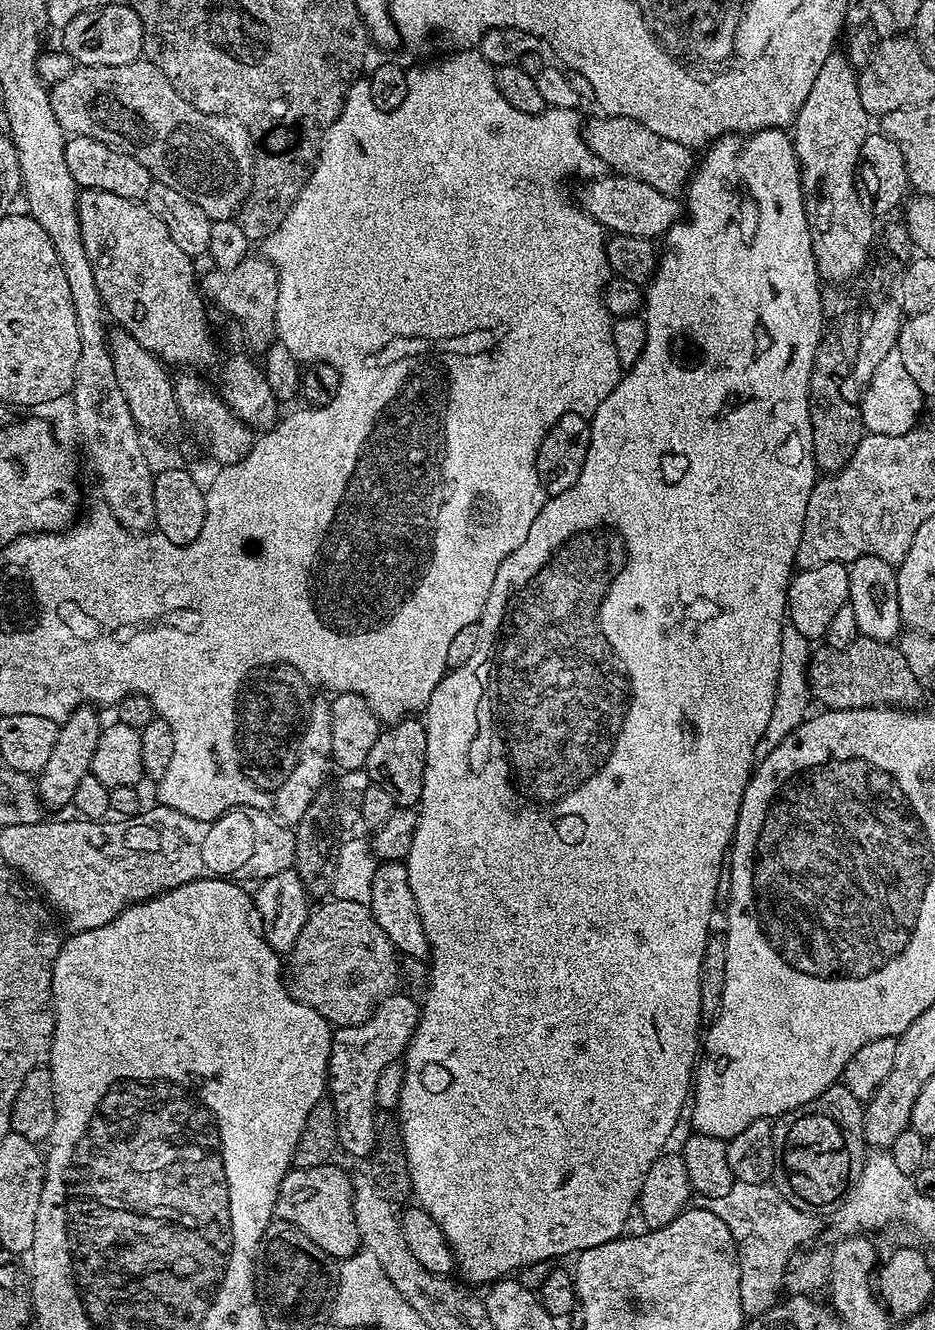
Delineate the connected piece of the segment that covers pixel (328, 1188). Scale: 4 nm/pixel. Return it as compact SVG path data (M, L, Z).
M329 1162L309 1168L291 1167L282 1178L275 1215L292 1224L322 1249L333 1261L341 1262L362 1248L358 1234L358 1222L354 1222L352 1205L352 1176Z

